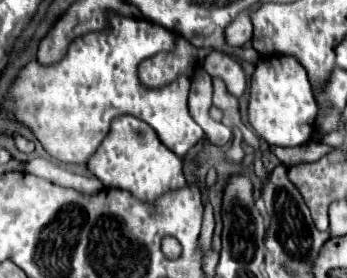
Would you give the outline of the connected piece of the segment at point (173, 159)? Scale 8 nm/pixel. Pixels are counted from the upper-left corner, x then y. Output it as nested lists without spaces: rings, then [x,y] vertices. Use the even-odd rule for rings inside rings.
[[[132,115],[114,119],[106,139],[88,161],[88,169],[104,183],[104,187],[126,189],[136,199],[142,199],[150,205],[154,205],[164,193],[180,189],[180,179],[184,179],[182,159],[160,143],[156,131],[150,125]]]

